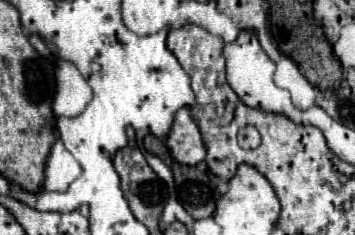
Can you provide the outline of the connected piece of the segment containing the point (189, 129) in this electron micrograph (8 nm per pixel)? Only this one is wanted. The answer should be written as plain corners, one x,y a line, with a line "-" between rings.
187,107
179,109
173,127
167,135
167,147
173,159
181,165
197,165
205,159
205,147
195,121

